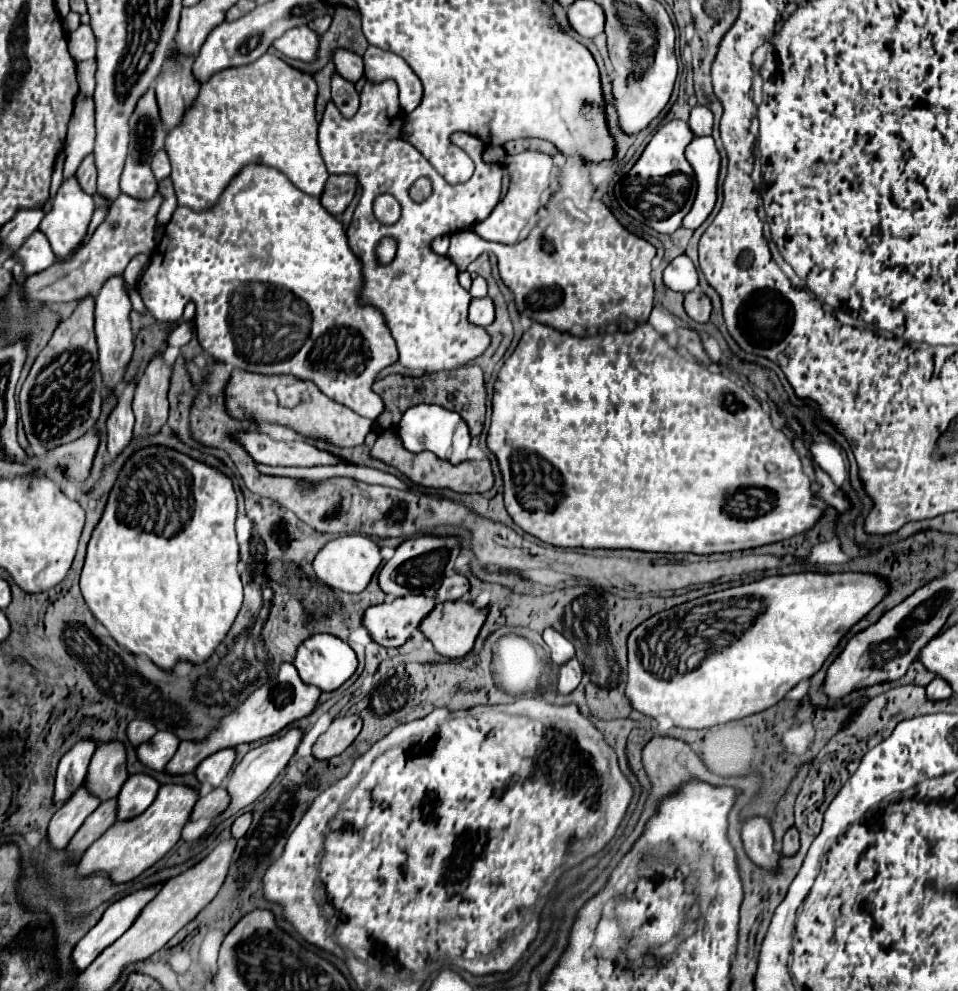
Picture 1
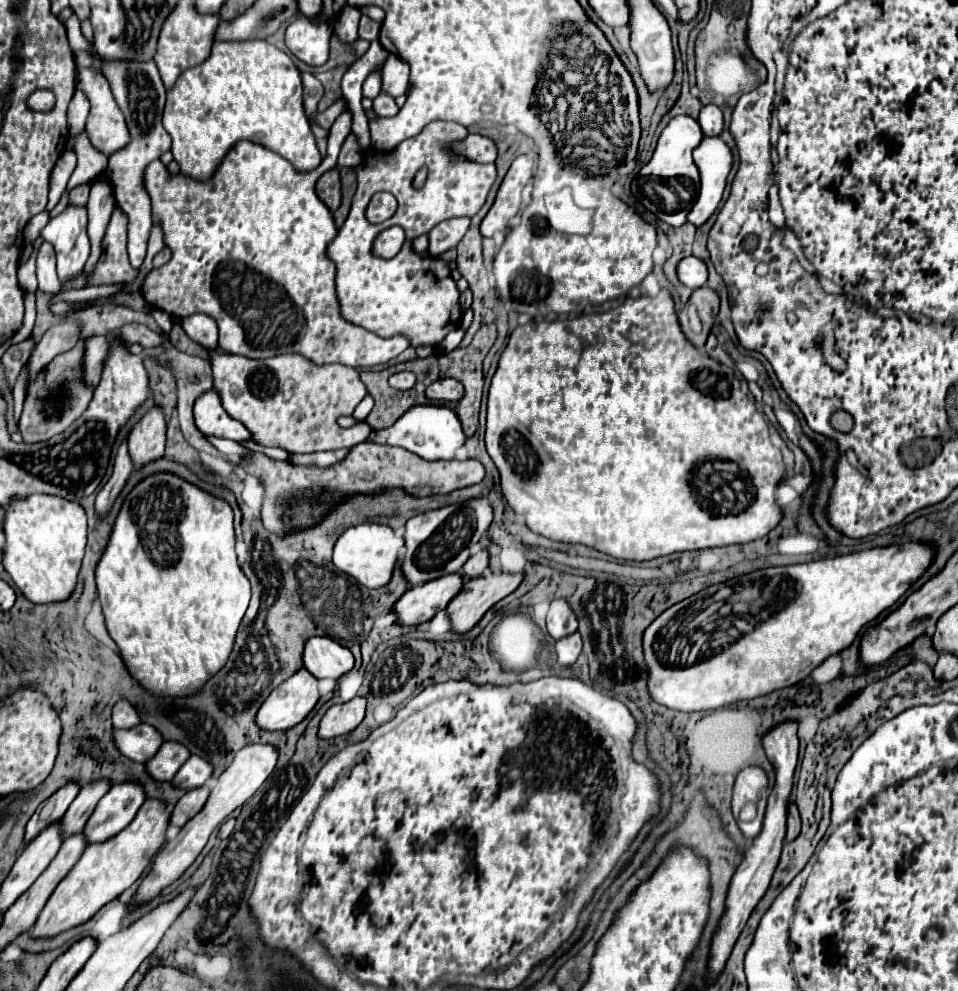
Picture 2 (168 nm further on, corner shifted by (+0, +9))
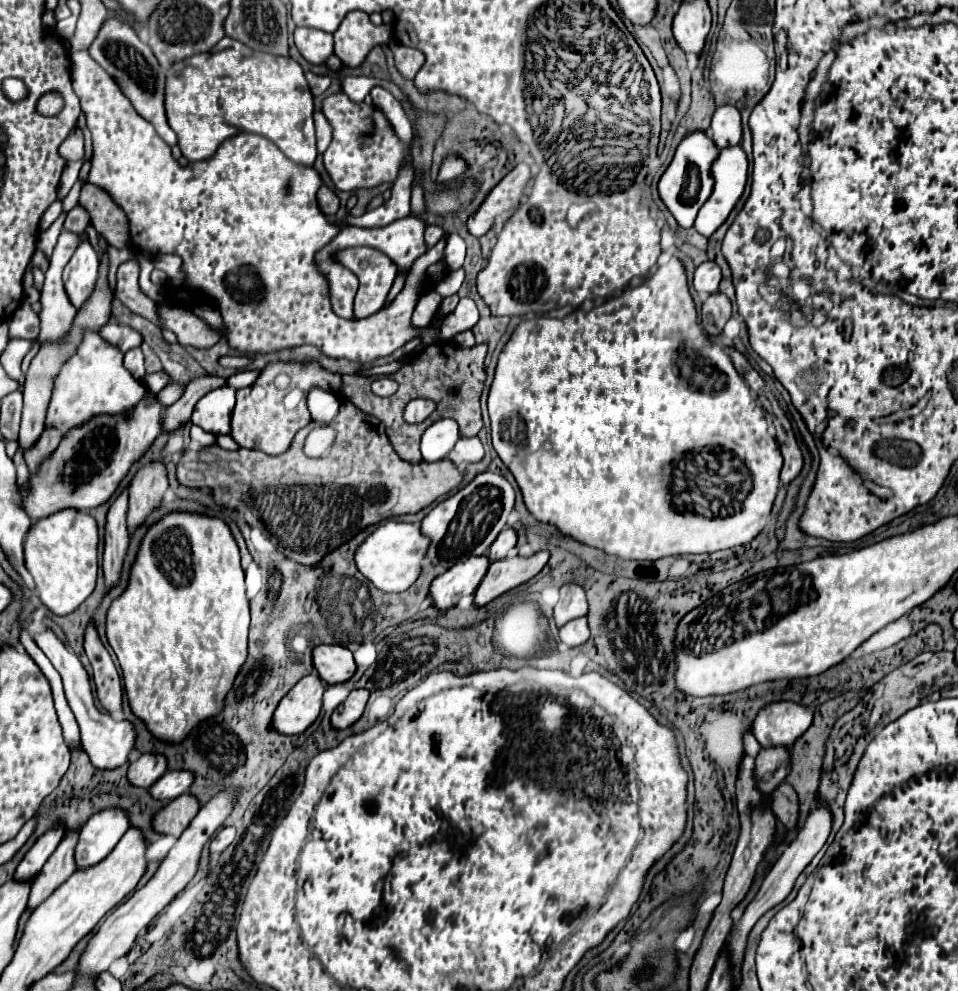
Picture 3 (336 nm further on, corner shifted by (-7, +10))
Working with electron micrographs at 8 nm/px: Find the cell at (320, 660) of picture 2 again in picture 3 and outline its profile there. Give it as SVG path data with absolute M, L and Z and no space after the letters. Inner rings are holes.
M316 646L312 650L312 660L314 660L314 668L318 670L318 676L326 682L326 684L340 684L346 682L354 670L354 656L346 646Z

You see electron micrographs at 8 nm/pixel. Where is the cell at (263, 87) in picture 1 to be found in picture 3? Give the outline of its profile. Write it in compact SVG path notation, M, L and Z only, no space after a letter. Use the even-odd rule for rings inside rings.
M228 36L208 54L186 58L166 74L168 124L178 136L182 156L190 162L208 160L226 138L252 132L272 140L292 162L314 166L318 152L312 112L314 98L294 58L256 52Z

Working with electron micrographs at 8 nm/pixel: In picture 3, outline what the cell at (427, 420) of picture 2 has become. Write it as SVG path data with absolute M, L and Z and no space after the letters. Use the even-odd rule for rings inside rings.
M450 418L438 420L438 422L430 424L422 434L422 442L420 442L422 458L426 462L442 460L448 456L448 452L456 446L458 440L460 440L458 424Z

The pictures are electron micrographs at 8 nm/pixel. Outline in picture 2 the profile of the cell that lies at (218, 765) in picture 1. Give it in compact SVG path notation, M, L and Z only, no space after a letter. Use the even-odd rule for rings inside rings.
M191 755L183 767L175 773L175 777L171 779L171 785L177 789L195 789L201 787L213 773L213 767L209 767L209 763L205 763L205 759L197 759L197 755Z

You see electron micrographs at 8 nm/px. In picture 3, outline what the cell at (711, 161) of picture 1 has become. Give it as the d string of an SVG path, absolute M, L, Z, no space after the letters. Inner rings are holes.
M730 146L728 150L720 150L716 162L712 162L714 190L706 204L700 208L694 228L702 236L710 236L716 228L728 218L734 204L744 192L748 178L748 160L740 146Z

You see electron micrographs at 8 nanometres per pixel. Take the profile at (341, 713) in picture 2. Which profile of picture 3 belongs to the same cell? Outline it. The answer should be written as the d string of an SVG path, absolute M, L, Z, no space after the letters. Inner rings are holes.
M360 688L360 690L352 690L350 696L346 698L346 702L342 702L334 712L332 712L332 726L336 730L344 730L350 728L354 722L358 722L358 718L364 712L364 706L368 702L368 690Z

